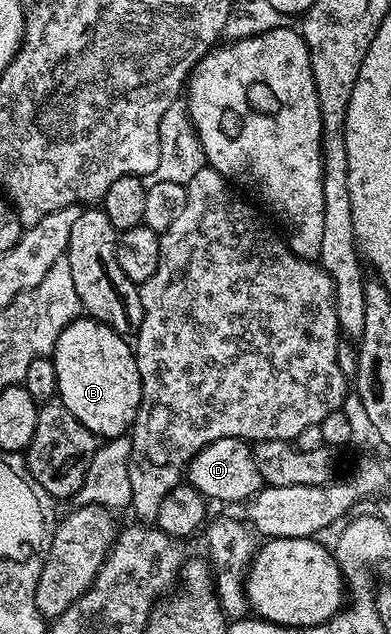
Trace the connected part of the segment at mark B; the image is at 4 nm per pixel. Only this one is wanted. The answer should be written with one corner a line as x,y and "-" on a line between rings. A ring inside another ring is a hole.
78,316
74,322
68,322
63,328
51,355
57,373
57,398
91,433
105,440
117,438
132,427
141,403
137,356
134,347
125,342
128,341
122,335
116,334
96,318

